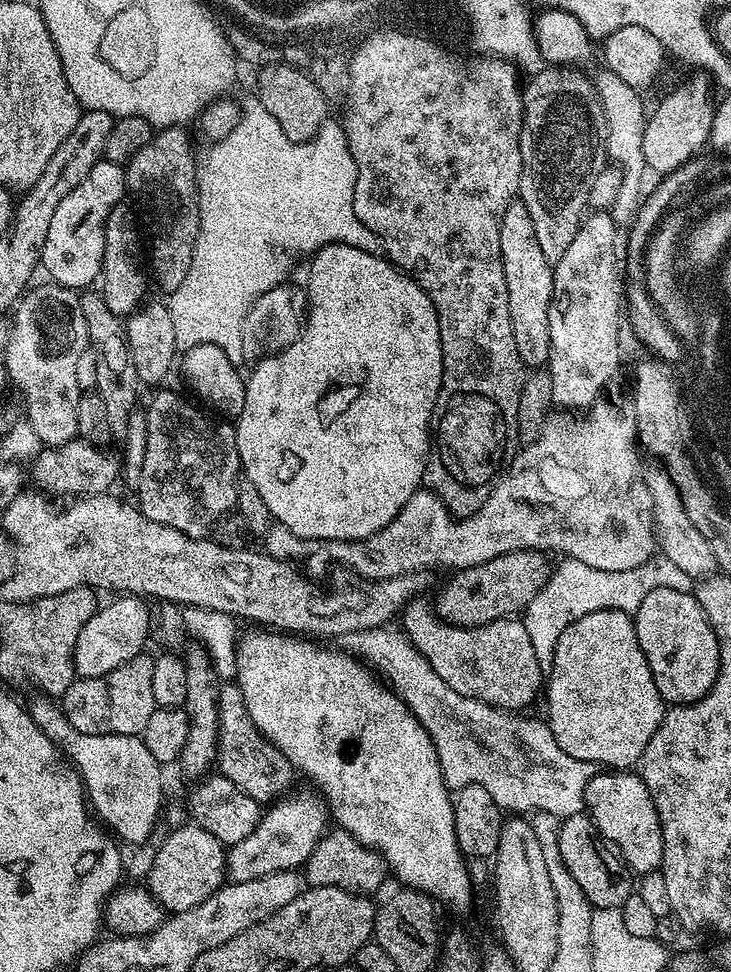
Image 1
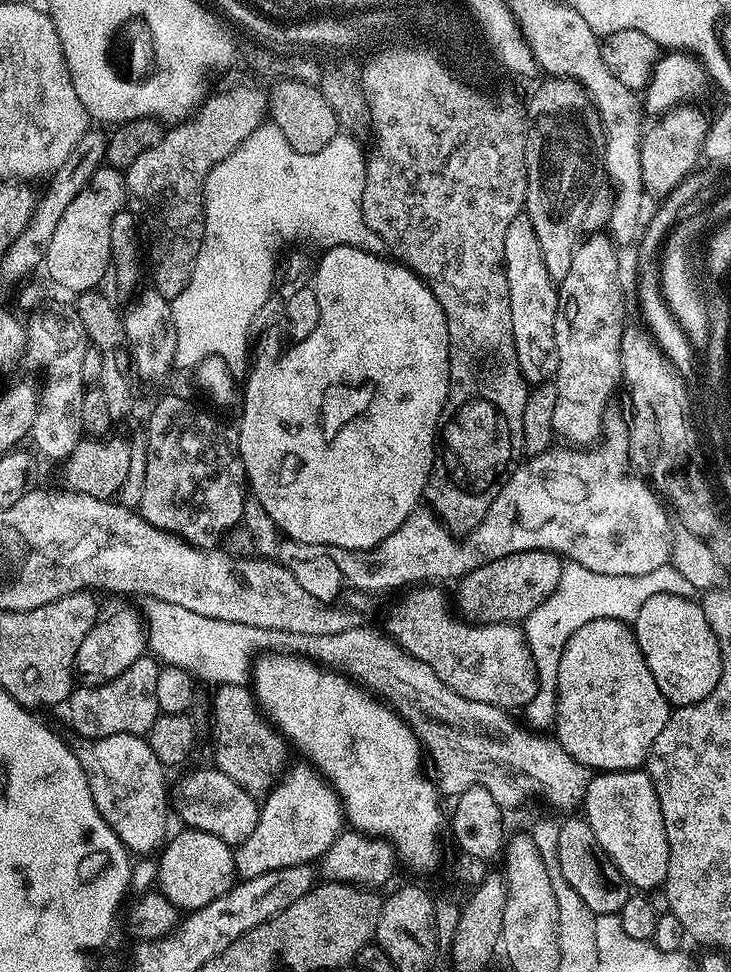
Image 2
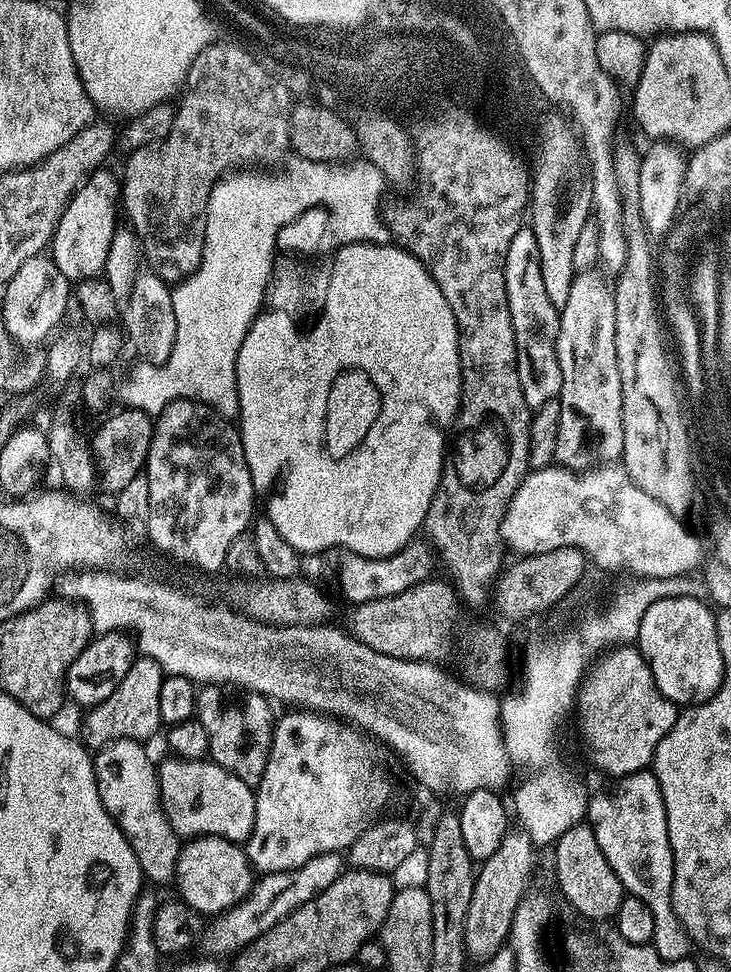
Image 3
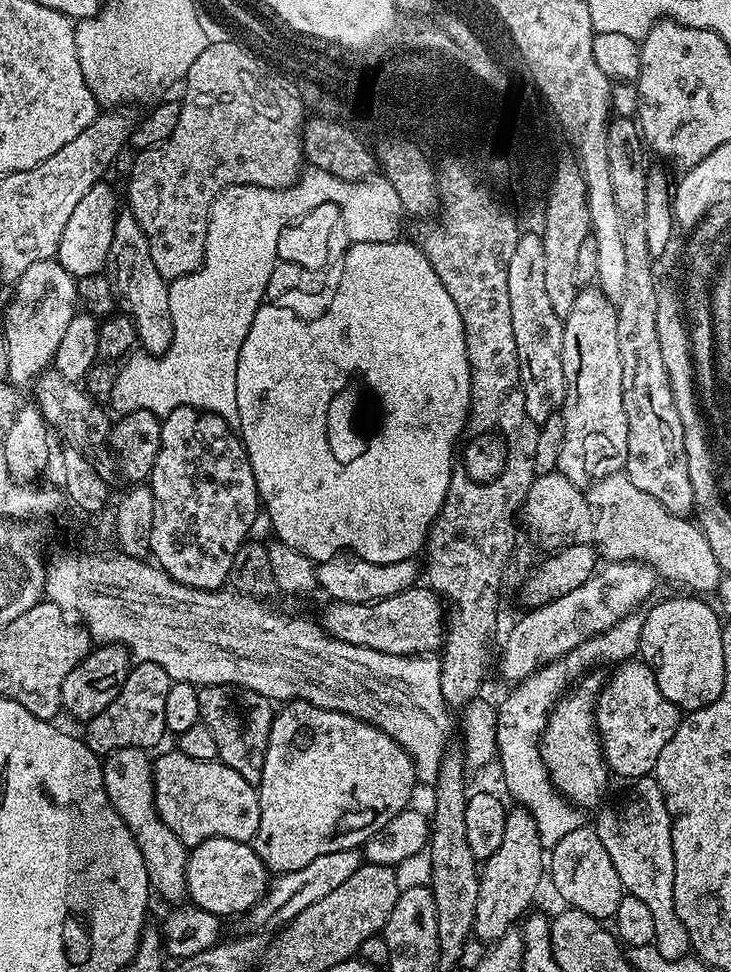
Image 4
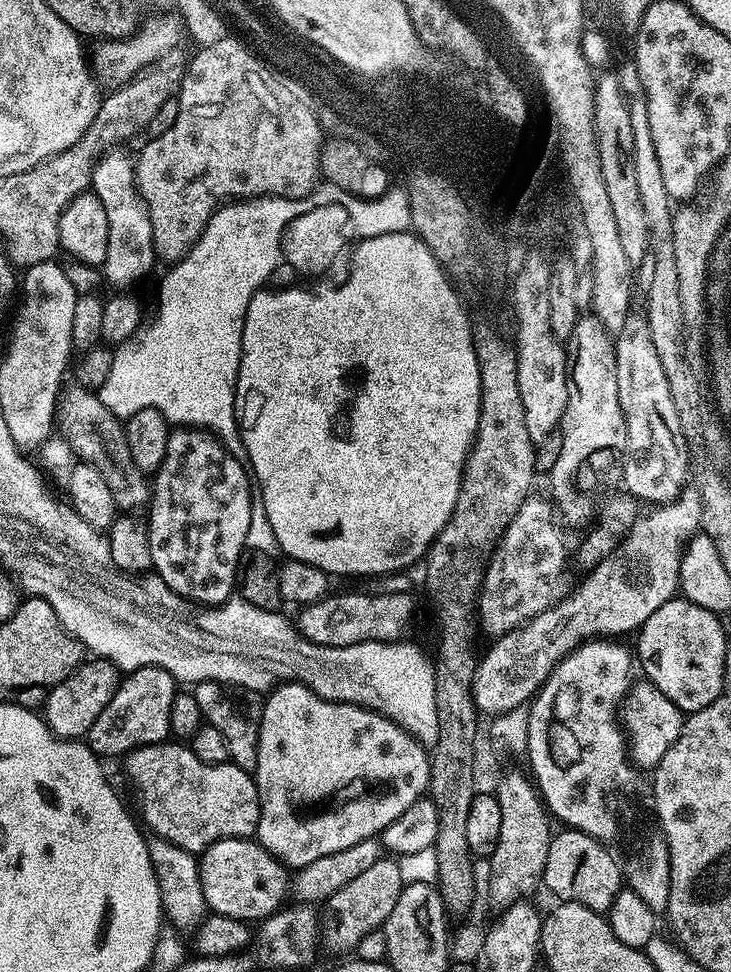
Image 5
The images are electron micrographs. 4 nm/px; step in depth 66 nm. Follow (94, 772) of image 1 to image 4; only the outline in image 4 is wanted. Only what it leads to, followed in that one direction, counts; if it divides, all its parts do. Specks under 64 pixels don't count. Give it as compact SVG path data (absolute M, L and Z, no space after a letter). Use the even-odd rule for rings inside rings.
M143 748L109 752L102 760L104 789L113 810L120 815L122 822L126 822L138 850L142 850L142 862L146 866L151 891L169 905L180 906L188 900L186 862L190 848L180 841L170 826L166 826L166 822L162 822L158 814L152 781L153 761L150 756L148 760L148 756L149 753Z

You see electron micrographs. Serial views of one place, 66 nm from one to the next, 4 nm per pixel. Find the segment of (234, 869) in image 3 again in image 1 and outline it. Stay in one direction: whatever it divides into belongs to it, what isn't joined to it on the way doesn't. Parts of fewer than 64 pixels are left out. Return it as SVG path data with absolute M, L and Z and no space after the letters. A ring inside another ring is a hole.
M187 823L182 825L181 828L174 829L173 832L169 831L165 835L146 879L148 891L151 892L153 898L160 903L161 908L168 914L185 912L202 902L206 902L206 898L210 898L210 894L217 892L226 883L225 845L221 844L218 838L214 838L214 834L199 828L196 823Z

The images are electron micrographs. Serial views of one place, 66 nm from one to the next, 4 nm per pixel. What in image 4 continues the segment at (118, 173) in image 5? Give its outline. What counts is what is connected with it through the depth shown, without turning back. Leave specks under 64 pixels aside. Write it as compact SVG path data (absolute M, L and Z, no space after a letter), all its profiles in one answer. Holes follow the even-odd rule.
M120 210L116 213L106 275L112 281L112 289L123 315L129 316L134 322L139 351L149 354L167 352L174 338L174 322L170 318L168 297L169 281L158 274L158 266L154 266L154 258L150 258L150 246L146 246L146 234L142 234L142 226L138 226L130 211Z

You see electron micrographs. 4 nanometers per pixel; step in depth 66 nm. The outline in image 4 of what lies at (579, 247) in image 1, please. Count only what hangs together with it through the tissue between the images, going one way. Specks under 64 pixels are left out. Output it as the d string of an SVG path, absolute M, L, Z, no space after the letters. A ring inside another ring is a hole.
M589 286L580 289L574 298L574 306L570 306L570 314L563 317L564 333L562 334L562 370L564 371L564 429L566 438L562 442L562 454L558 454L558 471L570 482L585 489L590 484L607 476L615 476L627 465L628 462L628 423L626 422L626 410L622 406L622 353L618 350L618 318L616 317L616 305L606 298L606 294L598 286Z

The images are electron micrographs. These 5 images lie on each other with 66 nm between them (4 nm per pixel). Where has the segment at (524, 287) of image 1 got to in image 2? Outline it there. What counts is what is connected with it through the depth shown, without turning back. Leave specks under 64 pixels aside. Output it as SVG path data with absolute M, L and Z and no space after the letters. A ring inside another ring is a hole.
M525 214L514 218L514 222L510 222L510 230L506 230L504 269L510 286L510 322L514 330L514 350L518 350L518 366L529 385L549 383L558 370L558 346L554 334L558 290L546 274L538 234L534 234L534 226Z

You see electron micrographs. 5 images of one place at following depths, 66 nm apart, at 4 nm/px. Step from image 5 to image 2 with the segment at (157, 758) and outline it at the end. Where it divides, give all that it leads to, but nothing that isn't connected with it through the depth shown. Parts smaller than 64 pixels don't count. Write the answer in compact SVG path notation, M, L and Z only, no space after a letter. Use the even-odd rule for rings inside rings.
M215 766L200 768L197 772L182 777L180 785L174 788L171 793L170 804L174 809L175 819L177 816L184 823L181 825L185 829L193 828L199 832L214 834L214 838L222 838L222 842L233 846L239 846L242 842L246 842L246 838L250 838L250 834L254 834L254 826L258 826L258 818L260 817L260 804L257 797L251 796L246 789L238 786L238 782L234 782L233 778L222 774Z

